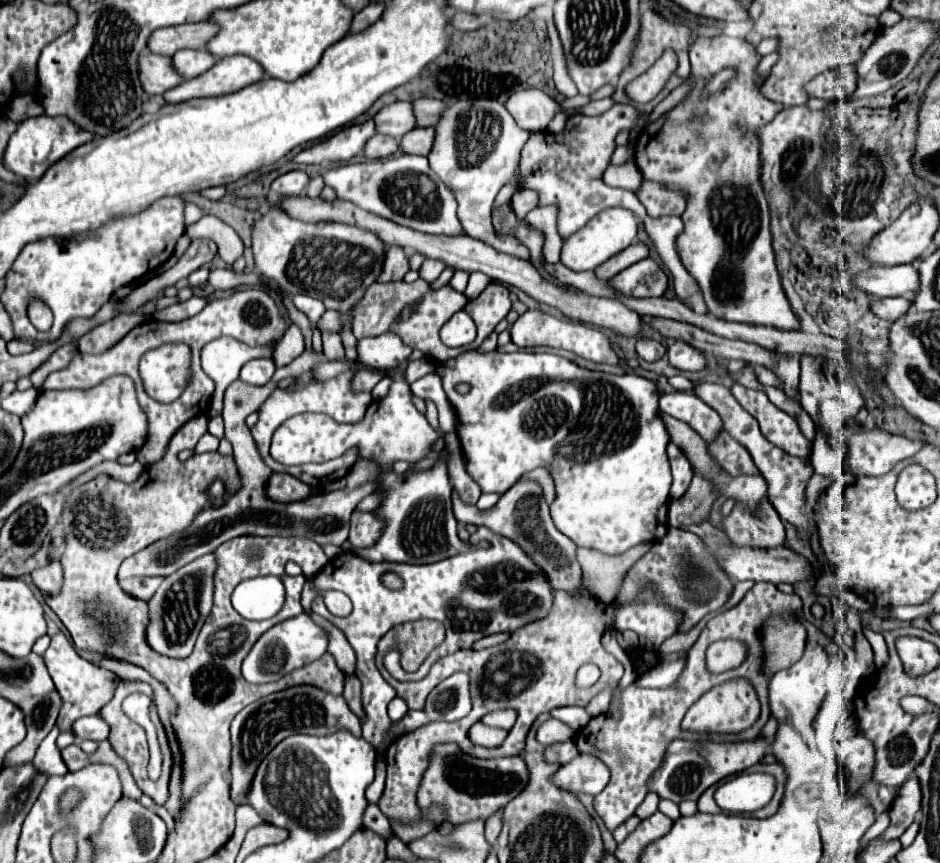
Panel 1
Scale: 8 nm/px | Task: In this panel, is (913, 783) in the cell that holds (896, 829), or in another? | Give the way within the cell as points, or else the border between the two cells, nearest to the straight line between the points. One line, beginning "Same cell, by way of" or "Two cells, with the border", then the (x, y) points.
Same cell, by way of (906, 821)

